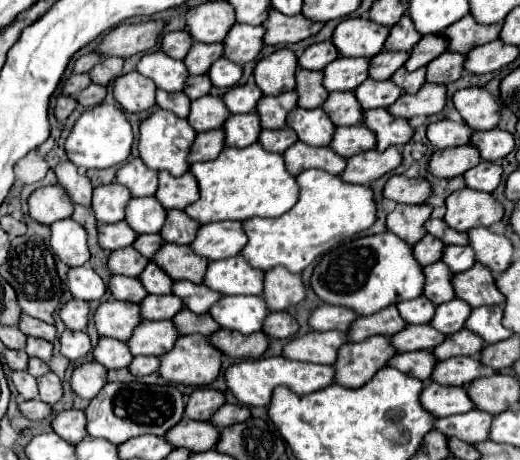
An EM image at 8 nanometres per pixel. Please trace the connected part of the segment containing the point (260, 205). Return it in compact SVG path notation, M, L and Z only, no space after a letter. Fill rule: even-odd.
M259 142L247 148L225 148L211 162L191 164L191 174L199 182L201 198L185 212L201 224L219 220L247 220L253 216L275 218L291 210L297 202L299 188L293 174L287 172L283 156L267 152Z

